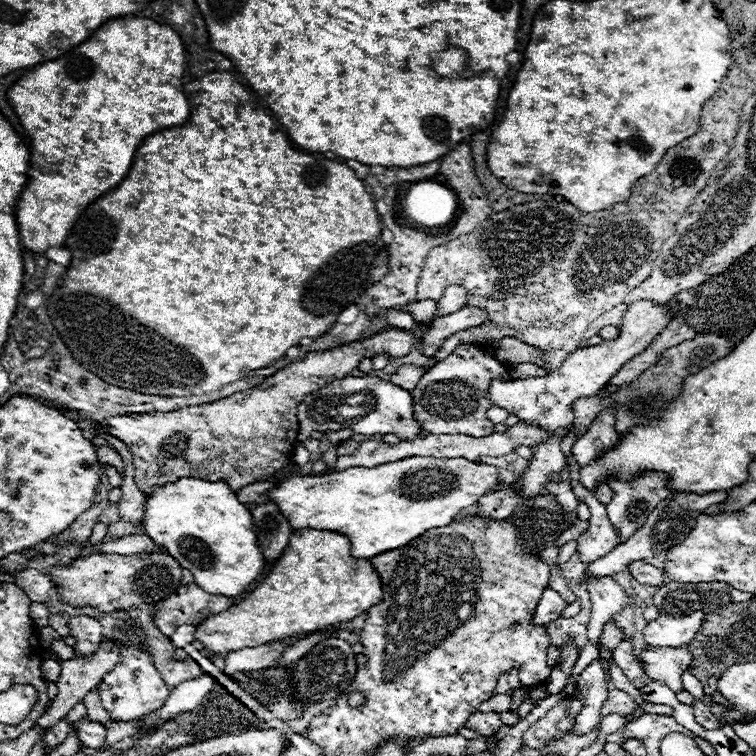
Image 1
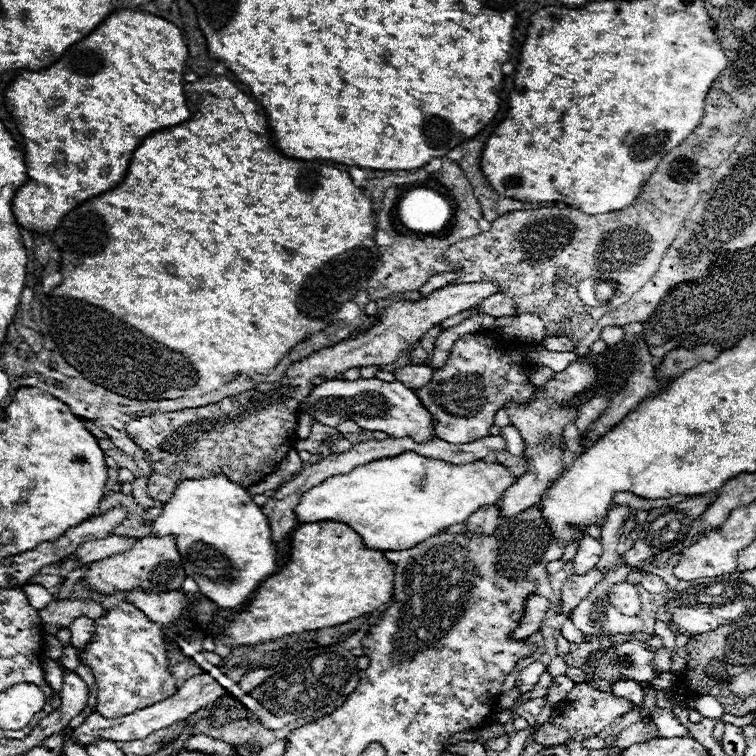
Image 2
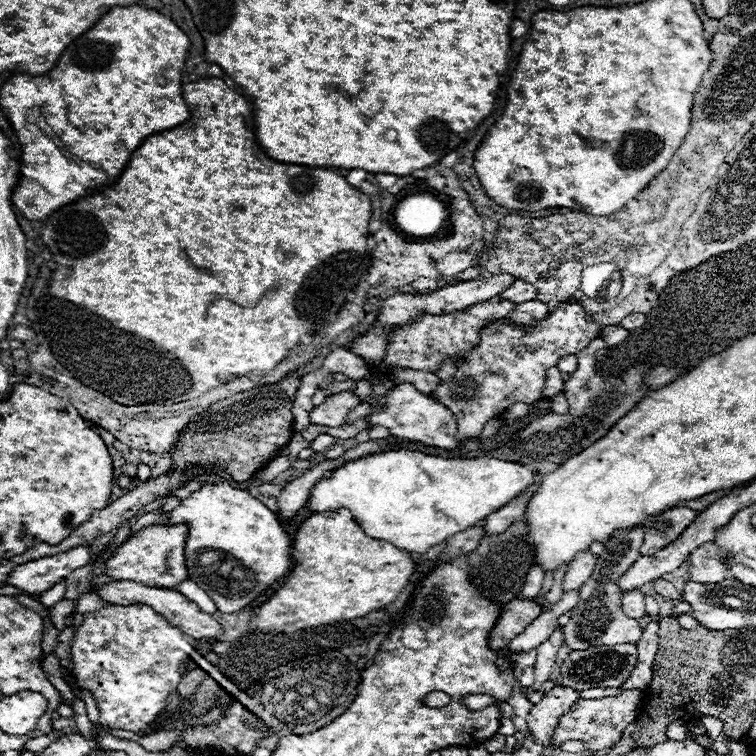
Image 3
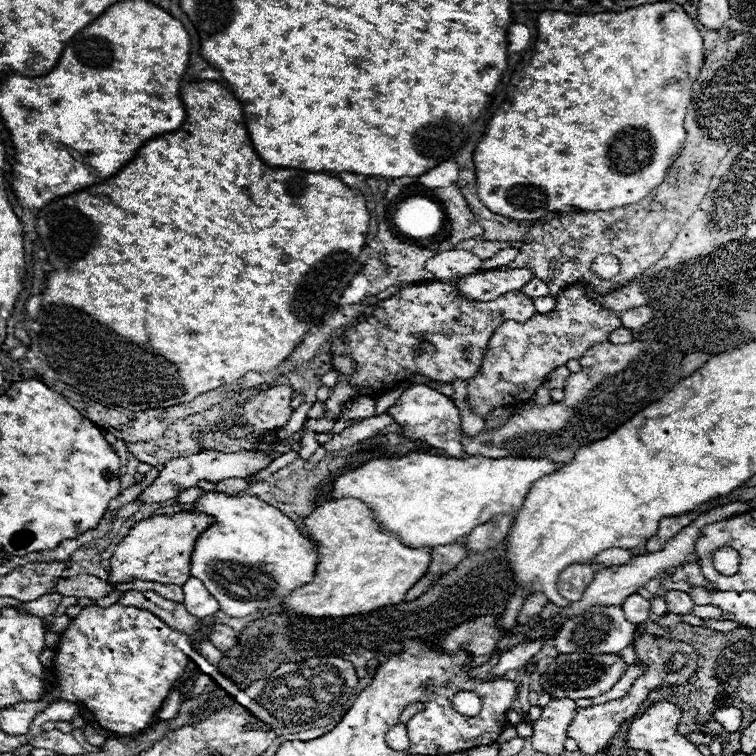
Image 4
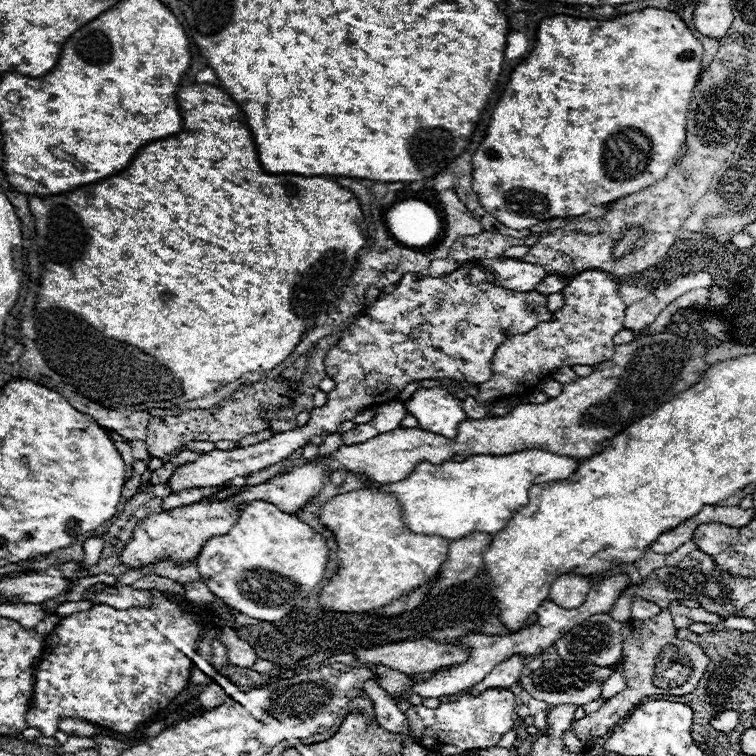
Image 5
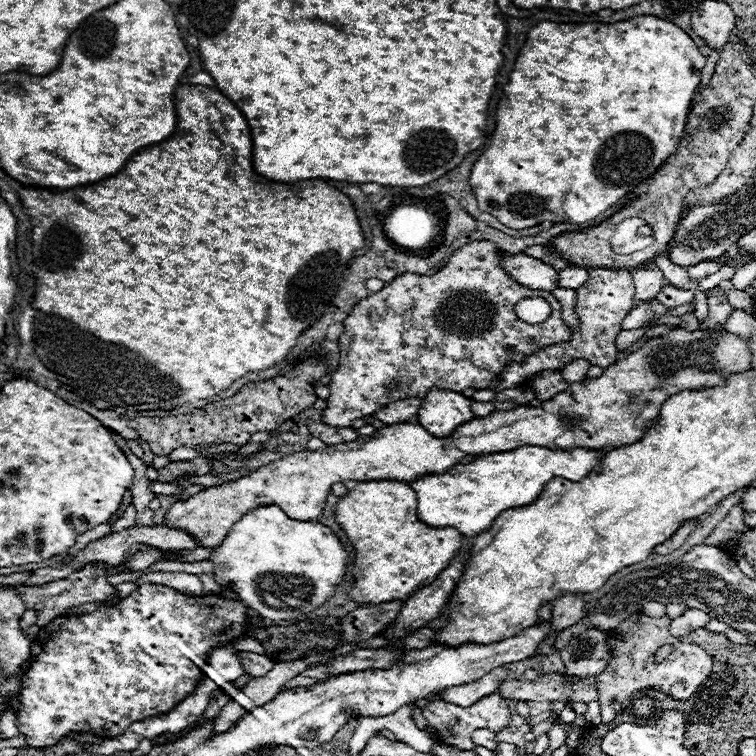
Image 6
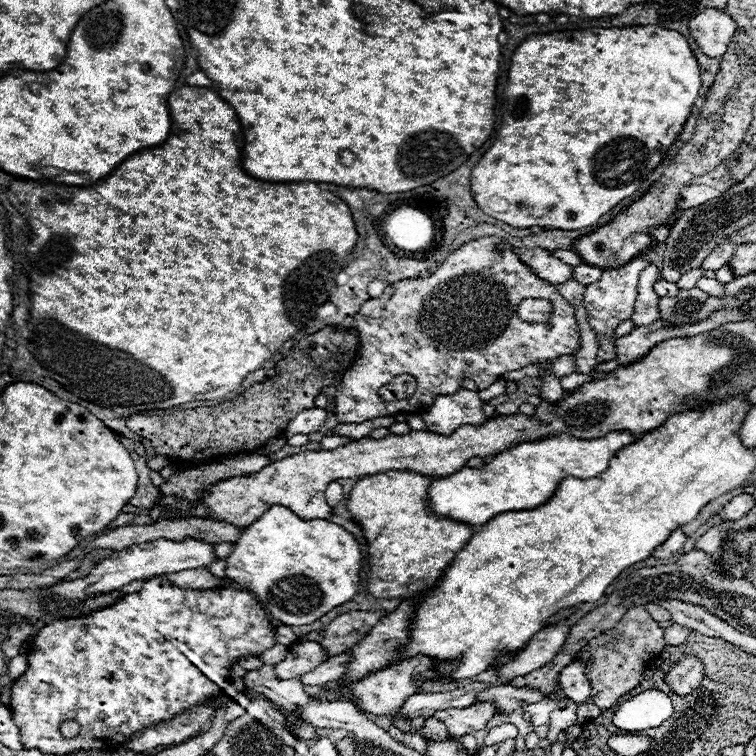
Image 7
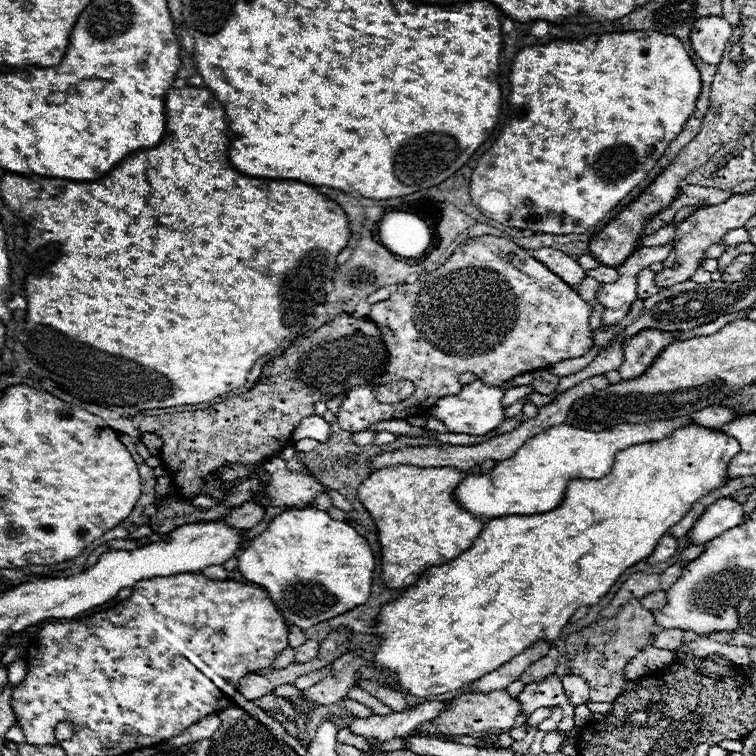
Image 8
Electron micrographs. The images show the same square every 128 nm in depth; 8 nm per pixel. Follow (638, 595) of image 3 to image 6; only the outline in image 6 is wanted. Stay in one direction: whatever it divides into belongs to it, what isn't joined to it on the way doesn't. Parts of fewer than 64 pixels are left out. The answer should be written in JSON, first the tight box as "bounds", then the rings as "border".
{"bounds":[640,602,666,618],"border":[[[650,602],[650,604],[644,604],[640,612],[646,614],[646,616],[650,616],[650,618],[658,618],[658,616],[666,614],[666,606],[658,604],[658,602]]]}

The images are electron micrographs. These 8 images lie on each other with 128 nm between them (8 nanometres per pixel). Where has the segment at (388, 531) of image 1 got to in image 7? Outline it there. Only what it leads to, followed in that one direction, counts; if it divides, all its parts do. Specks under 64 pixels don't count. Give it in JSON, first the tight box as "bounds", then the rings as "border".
{"bounds":[428,432,638,526],"border":[[[560,432],[550,438],[522,442],[492,456],[482,468],[460,468],[446,478],[434,480],[428,490],[430,510],[436,516],[454,518],[470,526],[482,526],[502,512],[534,510],[554,496],[558,484],[566,476],[584,480],[602,474],[608,468],[610,458],[636,440],[638,436],[630,436],[630,432],[610,432],[598,440],[582,440]]]}

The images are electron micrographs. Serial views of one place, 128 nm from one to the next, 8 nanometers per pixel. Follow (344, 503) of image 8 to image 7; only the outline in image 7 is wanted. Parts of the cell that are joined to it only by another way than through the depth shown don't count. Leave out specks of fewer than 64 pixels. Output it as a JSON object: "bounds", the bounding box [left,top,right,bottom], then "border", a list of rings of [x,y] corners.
{"bounds":[326,482,342,508],"border":[[[330,482],[328,484],[328,488],[326,488],[326,500],[328,500],[328,504],[332,508],[338,506],[338,502],[342,500],[342,486],[338,482]]]}

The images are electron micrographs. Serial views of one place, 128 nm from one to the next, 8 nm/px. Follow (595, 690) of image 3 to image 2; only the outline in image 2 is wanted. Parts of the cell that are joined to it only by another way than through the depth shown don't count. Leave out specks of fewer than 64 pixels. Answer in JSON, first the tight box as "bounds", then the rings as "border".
{"bounds":[612,680,642,708],"border":[[[634,680],[614,682],[614,684],[612,684],[612,694],[630,700],[636,708],[640,708],[640,704],[642,704],[642,688],[640,688]]]}

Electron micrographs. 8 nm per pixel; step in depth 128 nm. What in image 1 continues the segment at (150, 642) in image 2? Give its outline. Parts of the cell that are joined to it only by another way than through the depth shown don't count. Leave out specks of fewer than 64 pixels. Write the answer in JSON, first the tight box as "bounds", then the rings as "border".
{"bounds":[98,634,170,720],"border":[[[142,634],[138,640],[124,642],[120,646],[120,662],[114,666],[114,670],[110,670],[102,678],[102,684],[98,686],[100,702],[112,718],[118,718],[118,720],[140,718],[152,710],[158,710],[170,694],[166,682],[162,680],[158,668],[154,664],[154,656],[144,648],[146,646],[144,640],[146,640],[146,636]]]}

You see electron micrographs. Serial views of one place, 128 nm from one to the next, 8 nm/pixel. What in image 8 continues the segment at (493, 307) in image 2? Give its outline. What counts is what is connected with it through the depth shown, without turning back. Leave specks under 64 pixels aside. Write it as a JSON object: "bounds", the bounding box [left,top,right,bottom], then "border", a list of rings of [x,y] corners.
{"bounds":[586,266,618,282],"border":[[[600,266],[600,268],[596,268],[596,270],[588,270],[586,272],[586,276],[592,276],[592,278],[596,278],[598,282],[614,282],[614,280],[618,280],[618,270],[616,268],[610,268],[610,266]]]}

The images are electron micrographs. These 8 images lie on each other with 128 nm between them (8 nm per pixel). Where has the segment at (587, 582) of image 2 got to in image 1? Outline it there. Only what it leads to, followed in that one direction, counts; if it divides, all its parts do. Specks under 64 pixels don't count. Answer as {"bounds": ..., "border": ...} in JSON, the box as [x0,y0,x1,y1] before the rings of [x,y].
{"bounds":[584,492,726,582],"border":[[[678,492],[674,494],[672,498],[666,498],[662,500],[662,504],[658,504],[658,508],[654,508],[654,512],[648,516],[646,524],[632,536],[628,538],[624,544],[616,546],[612,552],[608,552],[606,556],[602,556],[600,560],[594,560],[586,572],[584,572],[584,582],[588,578],[604,578],[604,576],[614,576],[618,572],[624,572],[628,570],[630,562],[634,560],[644,560],[644,558],[654,558],[656,554],[664,552],[664,550],[670,550],[672,546],[680,544],[688,534],[690,530],[694,528],[694,522],[696,518],[712,504],[718,504],[726,500],[726,492],[710,492],[710,494],[694,494],[694,492]]]}

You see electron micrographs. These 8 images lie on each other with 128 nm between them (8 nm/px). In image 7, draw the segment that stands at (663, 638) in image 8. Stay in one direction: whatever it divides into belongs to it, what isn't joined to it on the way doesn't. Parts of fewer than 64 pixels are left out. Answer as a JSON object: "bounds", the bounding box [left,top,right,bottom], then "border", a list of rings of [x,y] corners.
{"bounds":[664,624,690,646],"border":[[[672,624],[670,628],[664,630],[664,640],[670,646],[678,646],[678,644],[684,644],[686,642],[688,634],[690,634],[690,628],[684,628],[680,624]]]}

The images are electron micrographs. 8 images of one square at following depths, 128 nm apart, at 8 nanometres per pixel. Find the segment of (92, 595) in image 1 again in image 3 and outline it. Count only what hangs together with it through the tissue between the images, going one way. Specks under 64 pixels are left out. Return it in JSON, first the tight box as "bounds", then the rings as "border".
{"bounds":[104,524,188,588],"border":[[[152,524],[134,532],[114,554],[108,558],[104,572],[114,580],[134,580],[152,588],[176,588],[188,578],[184,546],[188,538],[188,524]]]}

